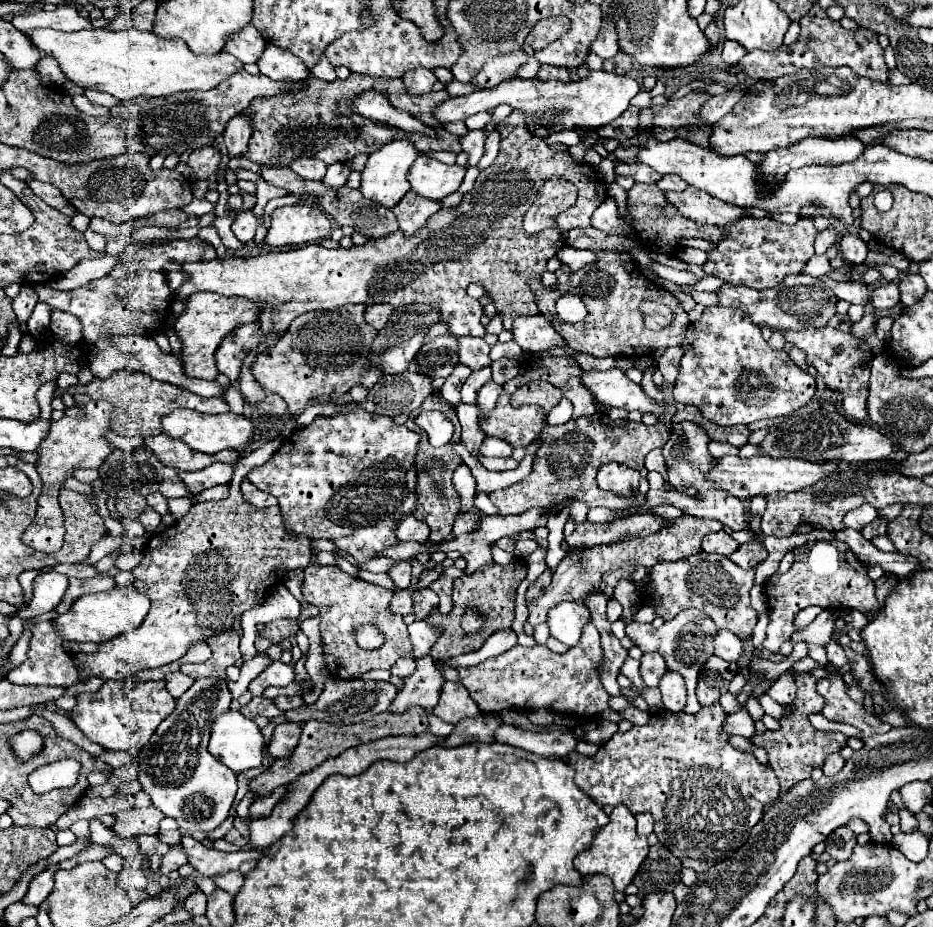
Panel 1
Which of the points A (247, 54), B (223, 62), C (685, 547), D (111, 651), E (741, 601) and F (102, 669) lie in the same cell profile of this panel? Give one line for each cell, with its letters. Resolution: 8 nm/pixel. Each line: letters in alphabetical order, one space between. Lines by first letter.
A
B
C
D F
E

